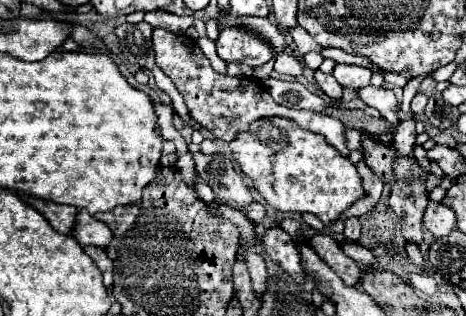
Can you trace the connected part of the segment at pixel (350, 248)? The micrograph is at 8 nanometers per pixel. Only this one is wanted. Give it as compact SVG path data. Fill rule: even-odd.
M342 241L342 243L340 243L340 249L342 249L348 257L352 257L356 263L360 263L360 265L374 265L374 263L376 263L376 259L374 259L374 255L370 253L370 249L362 247L360 243Z

